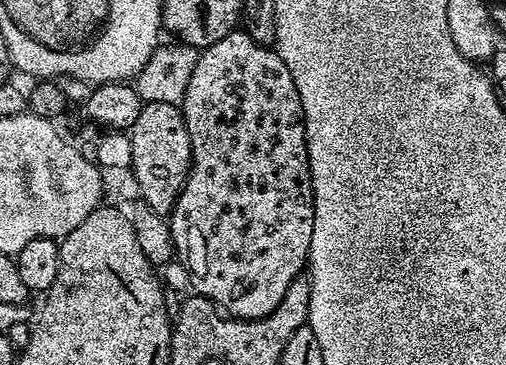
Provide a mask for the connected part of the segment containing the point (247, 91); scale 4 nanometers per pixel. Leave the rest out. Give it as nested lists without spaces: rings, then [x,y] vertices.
[[[235,31],[224,35],[216,43],[199,52],[196,67],[188,82],[187,91],[180,104],[182,118],[188,127],[190,140],[190,174],[186,177],[186,186],[178,192],[173,211],[168,215],[170,234],[174,240],[177,260],[186,264],[191,273],[190,285],[199,297],[207,297],[219,310],[231,317],[241,317],[244,321],[255,321],[268,316],[284,299],[288,287],[297,277],[303,276],[310,260],[312,243],[312,223],[314,222],[314,190],[310,187],[310,164],[306,161],[306,123],[302,115],[300,95],[284,59],[271,46],[261,45],[252,40],[245,31]]]

